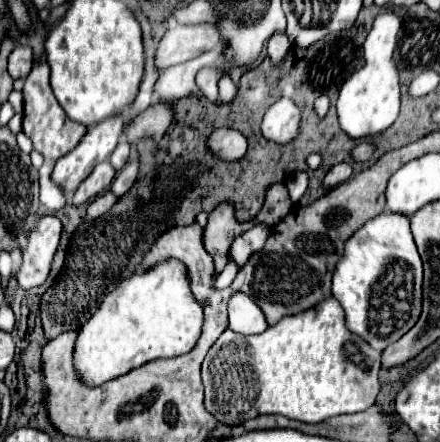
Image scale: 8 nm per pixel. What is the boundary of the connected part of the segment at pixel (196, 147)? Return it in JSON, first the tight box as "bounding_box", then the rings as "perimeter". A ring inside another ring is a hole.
{"bounding_box":[41,31,359,339],"perimeter":[[[351,31],[329,33],[307,49],[291,49],[287,57],[277,65],[273,65],[269,57],[265,57],[257,67],[245,71],[233,103],[217,105],[211,103],[205,95],[169,101],[161,99],[163,103],[173,105],[175,115],[183,115],[185,137],[179,135],[175,145],[165,143],[167,151],[159,153],[159,157],[151,155],[155,139],[139,139],[137,145],[141,153],[141,169],[137,183],[119,199],[119,207],[113,207],[101,219],[93,221],[93,229],[83,229],[83,225],[77,227],[77,231],[73,233],[73,243],[69,243],[67,247],[63,273],[41,299],[41,319],[47,337],[53,339],[63,331],[83,327],[97,311],[103,297],[111,289],[115,289],[117,283],[131,277],[141,267],[145,251],[161,233],[165,233],[173,225],[189,225],[195,221],[195,215],[199,215],[201,211],[211,213],[221,201],[227,199],[235,203],[237,217],[241,221],[249,221],[259,213],[267,187],[277,181],[285,181],[287,175],[295,169],[309,171],[309,189],[299,205],[309,205],[309,201],[319,199],[325,193],[325,173],[335,163],[353,163],[349,153],[357,141],[349,139],[347,133],[339,129],[339,121],[335,117],[335,101],[339,85],[345,81],[345,77],[353,73],[357,63],[359,47],[353,45]],[[319,95],[327,95],[331,99],[331,111],[323,121],[315,115],[313,109],[313,103]],[[279,97],[291,97],[303,113],[299,137],[291,141],[291,145],[271,145],[271,141],[263,141],[263,133],[259,133],[259,121],[263,121],[263,113]],[[217,127],[237,127],[237,131],[247,137],[249,149],[243,159],[223,161],[213,157],[213,153],[207,149],[207,139]],[[311,153],[319,153],[323,157],[321,167],[315,171],[309,169],[305,163]]]}

